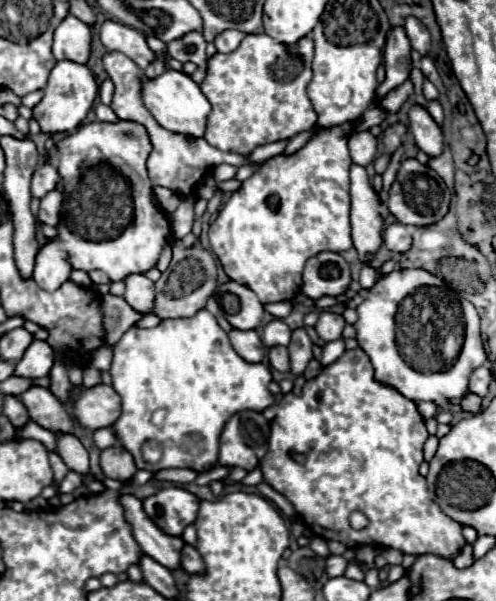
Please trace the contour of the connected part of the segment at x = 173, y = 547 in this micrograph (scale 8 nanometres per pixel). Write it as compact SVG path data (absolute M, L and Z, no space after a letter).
M122 495L120 497L124 509L126 509L126 519L134 527L134 537L140 543L142 551L150 555L154 561L162 563L164 567L172 571L180 571L180 551L184 547L182 537L170 537L162 529L158 529L142 511L140 499L134 495Z

